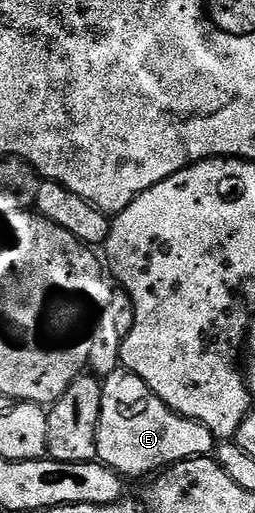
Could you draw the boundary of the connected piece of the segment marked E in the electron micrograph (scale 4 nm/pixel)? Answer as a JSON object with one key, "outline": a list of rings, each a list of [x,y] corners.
{"outline":[[[120,369],[106,376],[102,380],[103,404],[101,405],[101,417],[97,425],[97,445],[99,446],[98,462],[105,467],[117,472],[120,477],[127,475],[154,476],[156,473],[168,468],[172,463],[180,463],[186,459],[198,459],[207,457],[216,450],[217,440],[205,425],[201,425],[192,419],[186,419],[184,415],[176,415],[170,411],[164,403],[154,395],[137,377],[129,370]]]}

